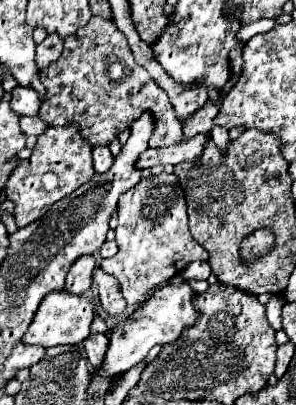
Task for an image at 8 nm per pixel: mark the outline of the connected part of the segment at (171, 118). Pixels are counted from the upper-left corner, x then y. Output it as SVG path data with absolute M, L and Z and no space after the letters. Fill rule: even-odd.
M93 16L75 36L69 36L61 58L41 70L39 78L47 88L39 118L49 126L75 122L91 146L111 144L119 132L129 128L133 120L143 114L141 110L151 110L155 116L155 134L149 140L149 148L175 146L183 138L181 122L167 94L159 90L159 86L151 82L147 70L133 60L123 32L109 18Z

